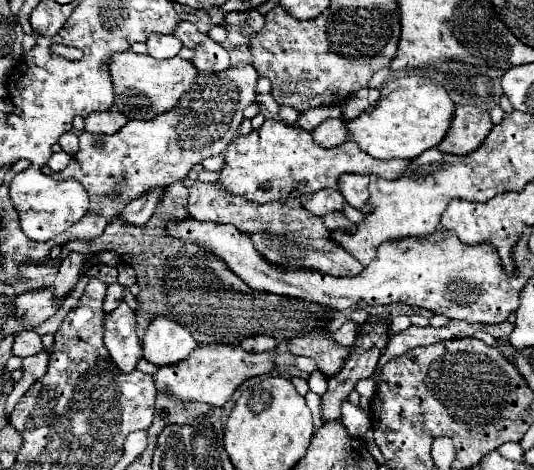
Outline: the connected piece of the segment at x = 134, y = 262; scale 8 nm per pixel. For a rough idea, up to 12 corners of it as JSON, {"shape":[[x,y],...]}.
{"shape":[[174,182],[148,226],[100,238],[134,268],[142,312],[198,344],[310,334],[334,310],[252,290],[210,250],[172,238],[190,218]]}

